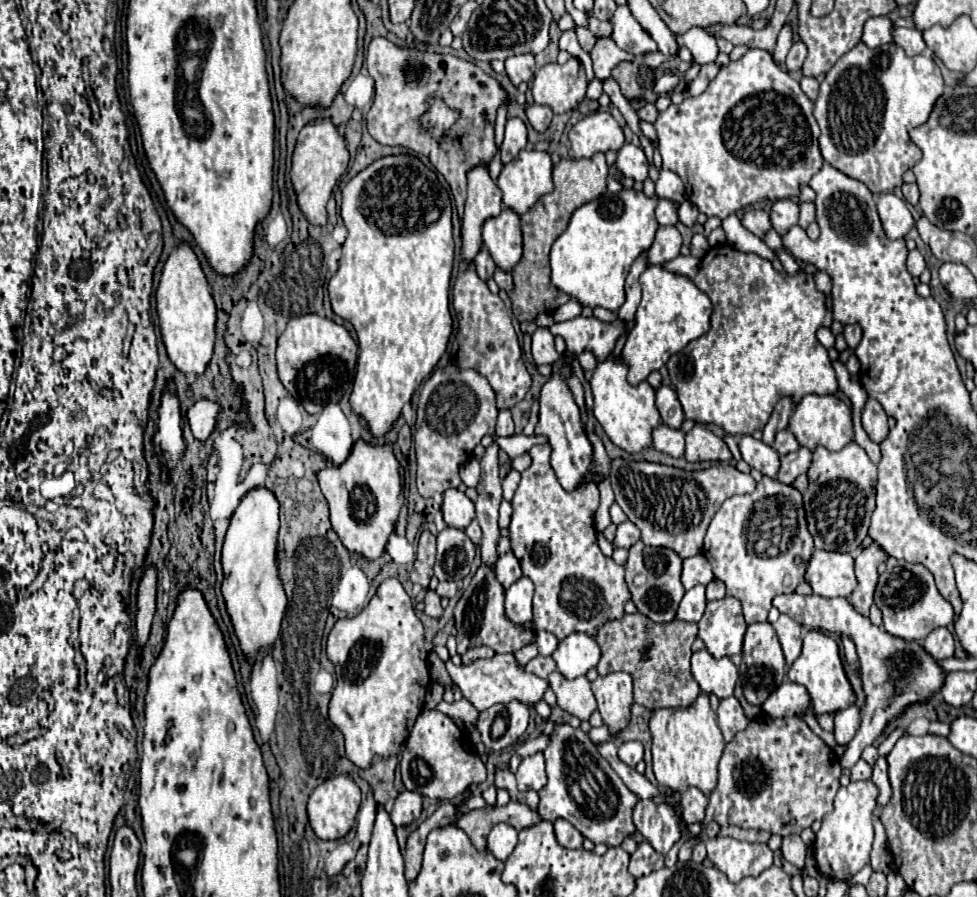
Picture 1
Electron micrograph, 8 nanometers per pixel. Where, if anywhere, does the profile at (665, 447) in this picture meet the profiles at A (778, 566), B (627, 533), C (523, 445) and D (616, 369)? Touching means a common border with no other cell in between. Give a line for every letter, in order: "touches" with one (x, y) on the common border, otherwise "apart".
A: apart
B: apart
C: apart
D: touches (652, 433)

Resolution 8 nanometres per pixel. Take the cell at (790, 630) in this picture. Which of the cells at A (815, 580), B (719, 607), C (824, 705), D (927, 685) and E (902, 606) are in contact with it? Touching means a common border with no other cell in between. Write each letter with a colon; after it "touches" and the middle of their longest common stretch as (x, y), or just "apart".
A: apart
B: apart
C: touches (800, 651)
D: touches (793, 619)
E: apart

